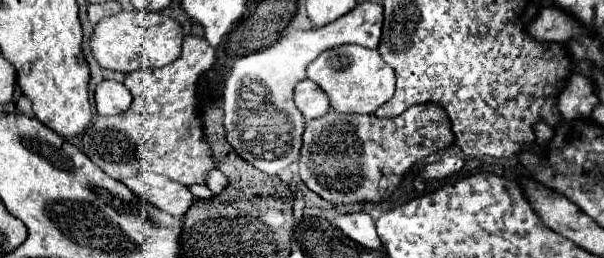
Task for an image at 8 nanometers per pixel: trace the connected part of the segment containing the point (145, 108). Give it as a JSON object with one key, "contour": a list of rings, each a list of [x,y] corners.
{"contour":[[[188,34],[184,36],[180,58],[172,64],[162,68],[142,68],[126,74],[124,86],[132,92],[132,106],[116,116],[98,116],[96,122],[88,126],[88,138],[86,132],[82,136],[82,152],[86,152],[86,156],[114,180],[126,180],[142,170],[150,170],[170,176],[182,184],[206,184],[208,172],[216,170],[216,160],[210,144],[204,140],[202,114],[198,110],[198,78],[208,72],[212,64],[214,48],[208,44],[208,40],[204,36]]]}

